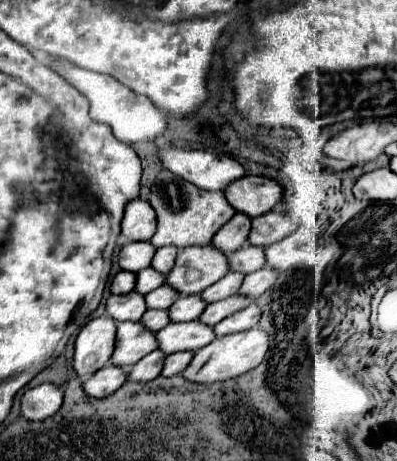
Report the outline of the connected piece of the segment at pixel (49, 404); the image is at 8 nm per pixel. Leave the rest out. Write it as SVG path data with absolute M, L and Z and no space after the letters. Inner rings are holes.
M43 383L27 389L21 397L21 415L27 421L41 421L57 413L63 401L63 391L53 383Z

